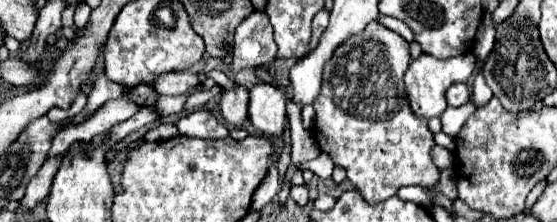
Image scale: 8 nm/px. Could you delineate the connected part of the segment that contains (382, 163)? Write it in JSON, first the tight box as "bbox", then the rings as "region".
{"bbox":[314,21,440,203],"region":[[[372,21],[360,35],[346,39],[346,43],[342,43],[334,51],[322,75],[322,91],[314,101],[314,137],[320,145],[320,151],[328,153],[334,165],[346,169],[348,179],[368,203],[380,203],[396,195],[402,185],[432,187],[438,183],[440,177],[440,171],[430,157],[430,149],[434,147],[434,135],[430,133],[426,119],[414,117],[406,99],[402,75],[408,69],[408,63],[408,41],[394,31],[382,27],[378,21]]]}

